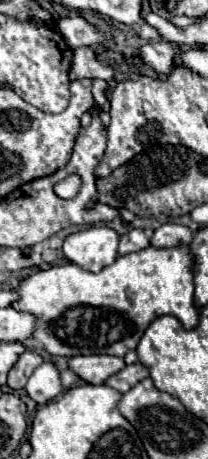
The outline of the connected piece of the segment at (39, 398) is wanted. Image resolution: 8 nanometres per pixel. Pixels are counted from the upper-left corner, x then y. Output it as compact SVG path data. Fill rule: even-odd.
M45 362L41 364L29 378L27 386L25 386L27 394L41 406L47 404L49 400L53 400L55 396L59 396L63 392L63 386L59 382L59 372L55 368L55 364Z

